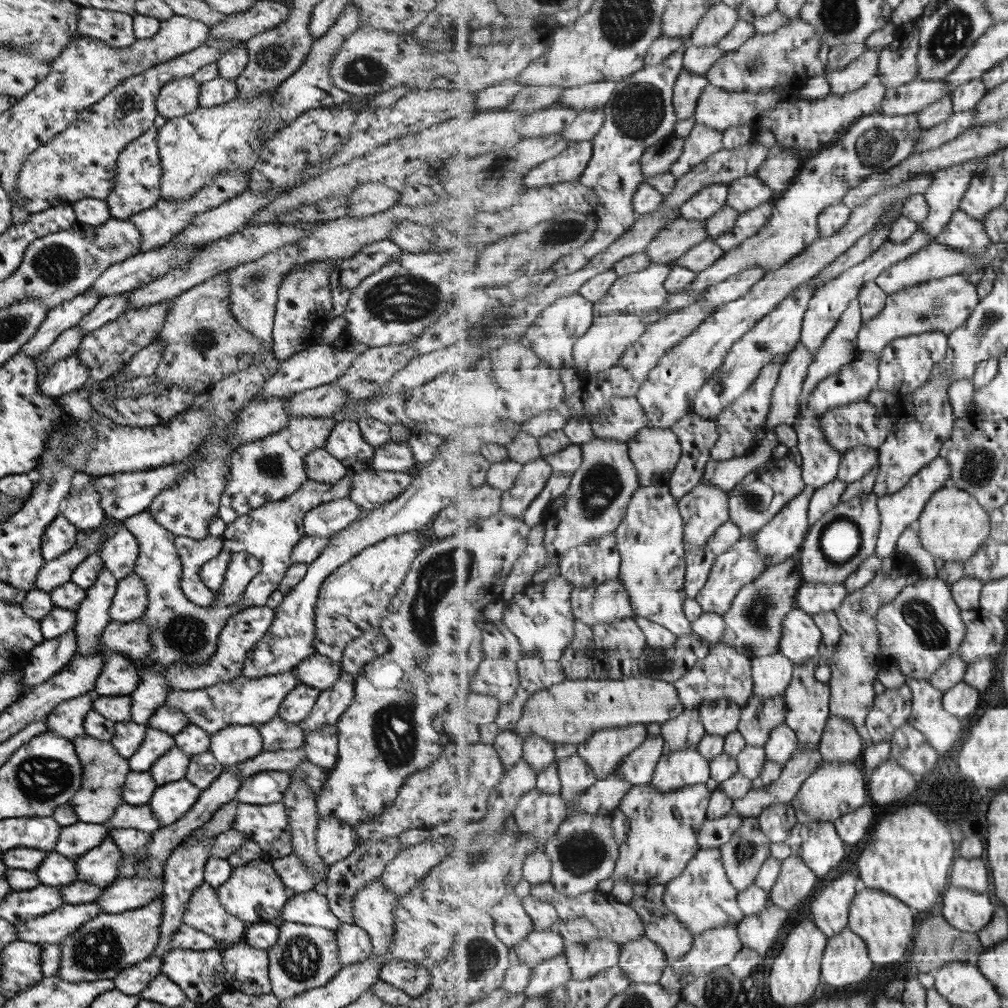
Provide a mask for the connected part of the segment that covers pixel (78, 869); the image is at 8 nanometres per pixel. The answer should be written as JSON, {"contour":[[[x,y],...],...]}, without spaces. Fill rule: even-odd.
{"contour":[[[106,836],[97,846],[74,858],[74,869],[78,880],[95,886],[112,883],[117,876],[121,851],[115,846],[110,836]]]}

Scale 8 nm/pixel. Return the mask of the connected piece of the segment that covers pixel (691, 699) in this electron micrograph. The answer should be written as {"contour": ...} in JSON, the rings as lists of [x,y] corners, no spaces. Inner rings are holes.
{"contour":[[[717,643],[712,647],[711,654],[707,654],[695,669],[689,670],[683,678],[674,682],[679,690],[679,696],[686,709],[695,710],[703,701],[733,699],[737,704],[745,707],[754,695],[753,660],[745,654],[739,654],[737,647],[729,643]]]}

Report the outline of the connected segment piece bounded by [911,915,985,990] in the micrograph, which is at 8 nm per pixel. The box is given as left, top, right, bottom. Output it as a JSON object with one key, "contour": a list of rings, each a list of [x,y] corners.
{"contour":[[[943,915],[927,918],[918,927],[917,938],[914,938],[911,960],[915,962],[918,974],[916,979],[928,990],[934,986],[936,972],[948,962],[965,961],[977,964],[985,951],[978,933],[962,931],[955,928]]]}

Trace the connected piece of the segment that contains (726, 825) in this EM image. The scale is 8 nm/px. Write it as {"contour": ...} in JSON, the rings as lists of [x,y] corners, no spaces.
{"contour":[[[730,814],[717,820],[707,818],[698,834],[700,848],[707,850],[727,844],[741,828],[743,819],[744,817],[737,814]]]}

